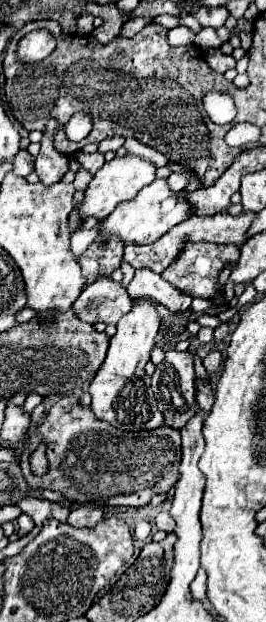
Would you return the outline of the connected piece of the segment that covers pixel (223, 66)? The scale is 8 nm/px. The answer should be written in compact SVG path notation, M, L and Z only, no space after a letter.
M209 49L205 51L205 59L212 70L222 74L228 69L236 68L237 65L237 61L232 55L222 53L220 49Z

